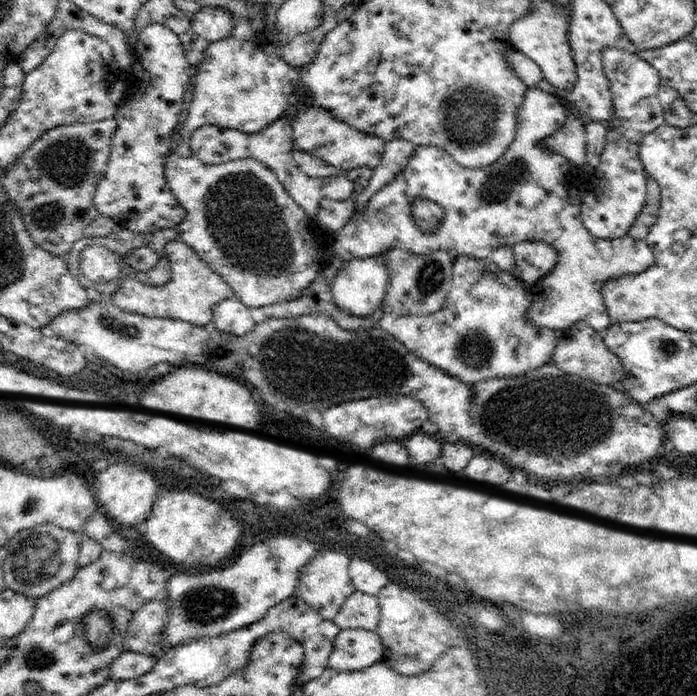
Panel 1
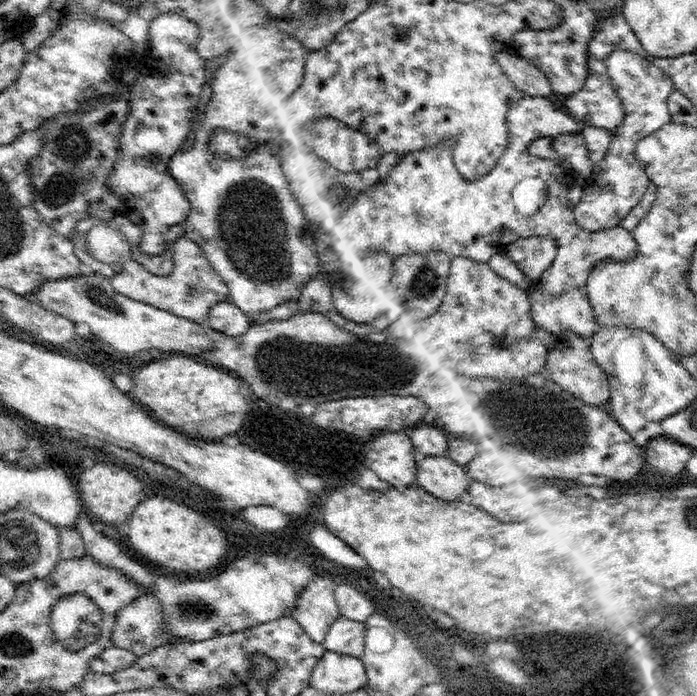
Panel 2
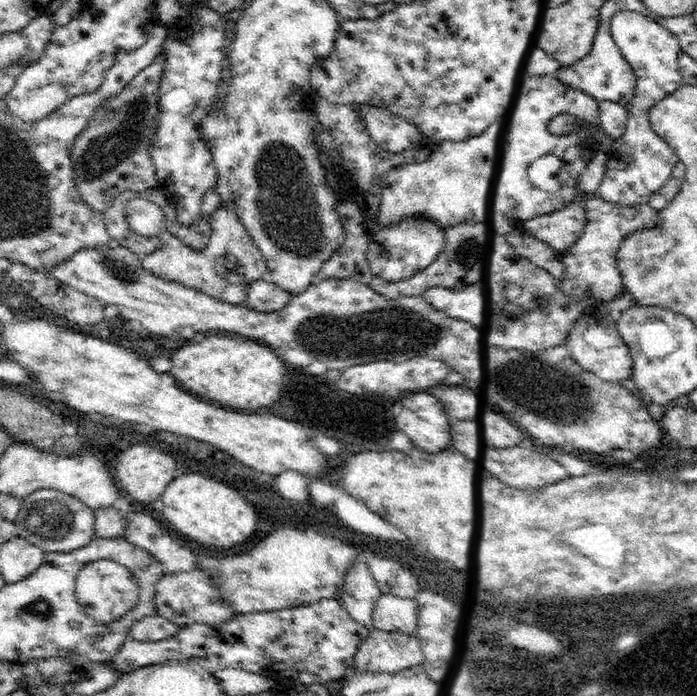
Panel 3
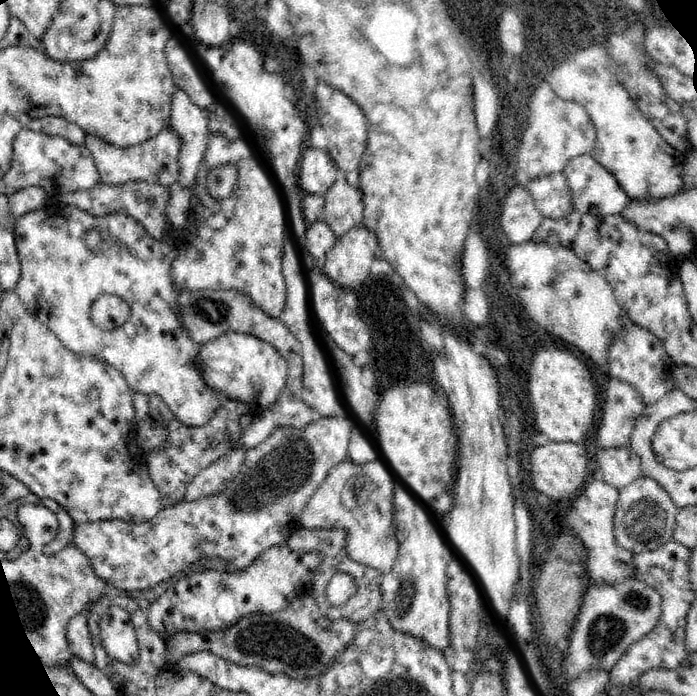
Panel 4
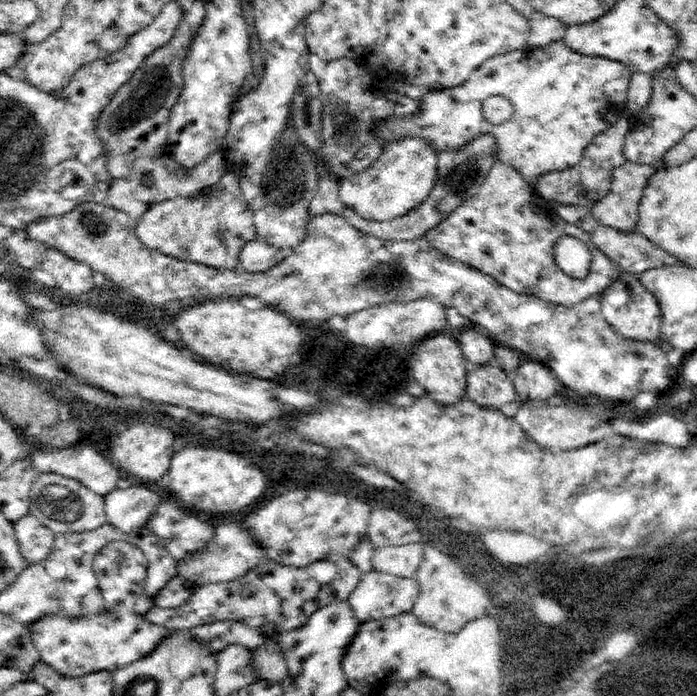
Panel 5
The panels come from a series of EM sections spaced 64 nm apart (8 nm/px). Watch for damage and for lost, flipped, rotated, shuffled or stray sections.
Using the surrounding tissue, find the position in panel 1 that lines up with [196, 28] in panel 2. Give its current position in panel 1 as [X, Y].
[179, 35]

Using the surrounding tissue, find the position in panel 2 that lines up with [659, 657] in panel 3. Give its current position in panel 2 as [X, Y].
[624, 690]

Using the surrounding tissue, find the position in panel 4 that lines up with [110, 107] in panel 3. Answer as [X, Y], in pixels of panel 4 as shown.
[260, 671]

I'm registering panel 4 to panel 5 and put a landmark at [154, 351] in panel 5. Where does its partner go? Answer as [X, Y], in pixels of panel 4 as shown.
[461, 503]

